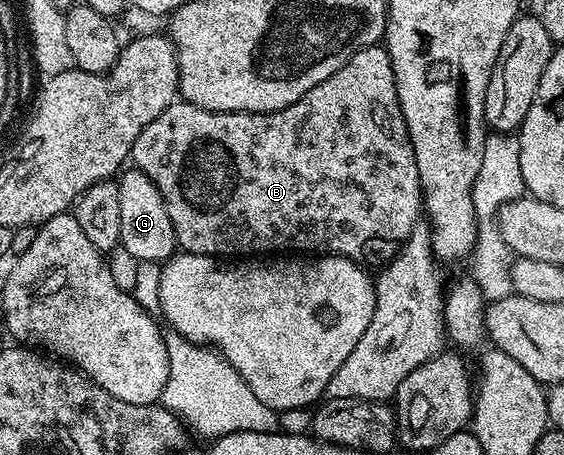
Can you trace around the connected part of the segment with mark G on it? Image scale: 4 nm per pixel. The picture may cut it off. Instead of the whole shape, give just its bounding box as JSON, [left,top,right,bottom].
[116,168,178,264]

